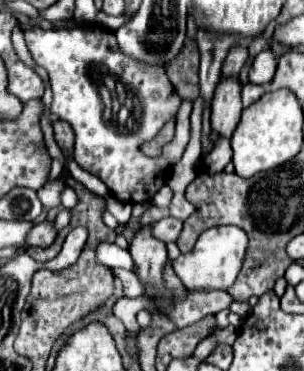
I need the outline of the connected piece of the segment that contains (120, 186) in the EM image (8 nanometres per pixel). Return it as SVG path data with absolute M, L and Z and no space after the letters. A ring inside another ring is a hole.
M33 26L25 30L25 42L33 56L33 60L43 66L49 74L49 84L53 90L53 104L51 112L57 114L61 120L67 120L75 130L75 140L81 140L81 156L97 156L97 178L103 180L103 184L109 188L109 192L119 198L121 202L149 202L159 188L165 186L165 172L169 168L169 162L159 158L149 158L141 152L141 144L155 138L159 130L175 118L181 98L171 86L165 68L163 66L147 66L141 64L135 58L125 56L115 40L115 34L111 30L105 30L103 26L91 26L91 36L87 28L63 28L63 30L43 30L39 26ZM101 90L127 90L127 124L119 130L117 126L117 114L113 118L103 116L105 104L101 98Z

